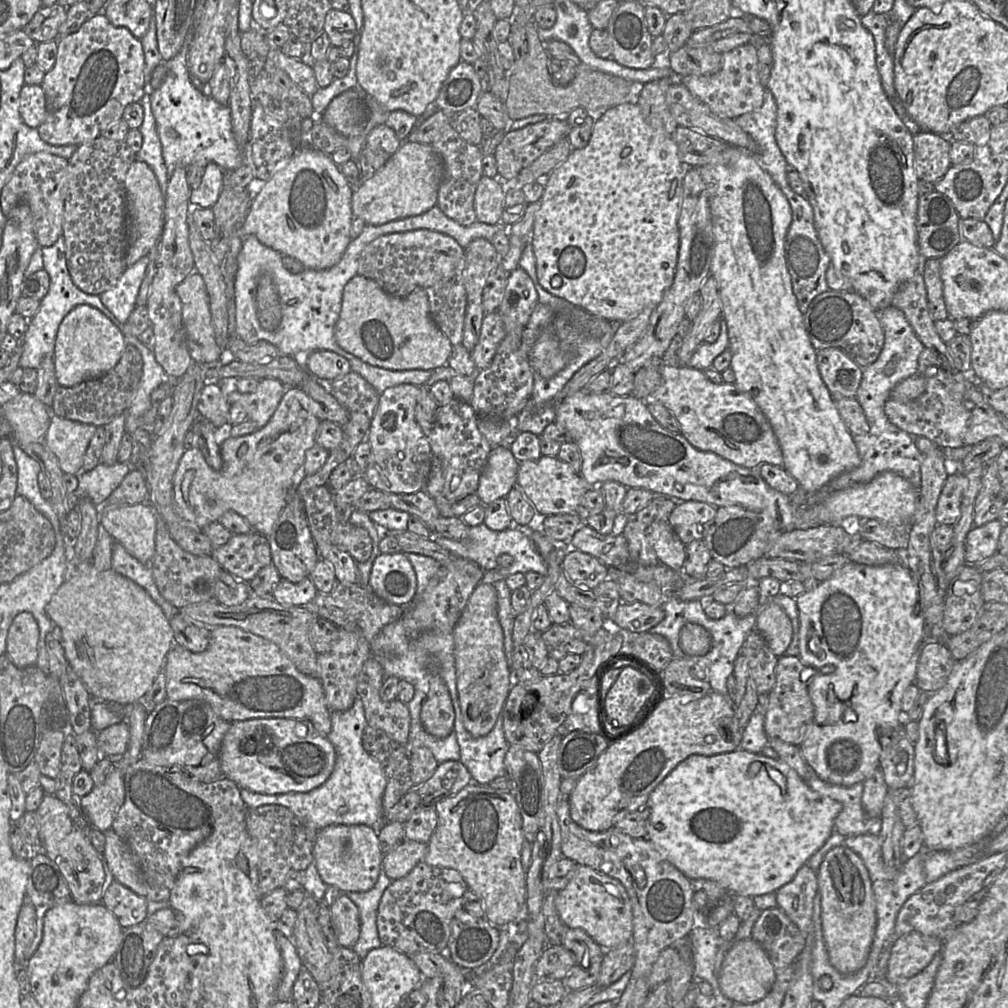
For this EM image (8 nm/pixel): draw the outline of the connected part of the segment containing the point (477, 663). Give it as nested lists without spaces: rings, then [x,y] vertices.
[[[481,581],[470,595],[453,631],[457,693],[465,729],[474,737],[487,735],[504,709],[510,692],[510,667],[504,652],[493,583]]]

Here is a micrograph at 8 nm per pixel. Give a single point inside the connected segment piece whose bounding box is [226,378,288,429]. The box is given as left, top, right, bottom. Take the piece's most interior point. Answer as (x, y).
(260, 405)

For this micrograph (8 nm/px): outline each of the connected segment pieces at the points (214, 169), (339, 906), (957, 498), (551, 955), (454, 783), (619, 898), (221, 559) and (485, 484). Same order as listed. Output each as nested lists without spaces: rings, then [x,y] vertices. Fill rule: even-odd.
[[[208,163],[197,188],[190,192],[189,202],[192,207],[212,207],[219,197],[224,183],[224,171],[215,163]]]
[[[343,894],[330,906],[331,925],[340,946],[352,948],[360,935],[360,915],[355,903]]]
[[[963,473],[948,476],[936,506],[937,524],[953,526],[958,521],[967,484],[968,479]]]
[[[563,945],[552,946],[545,950],[535,967],[536,980],[563,980],[576,966],[574,954]]]
[[[446,761],[438,765],[433,776],[415,787],[420,805],[434,806],[438,801],[453,796],[473,779],[467,768],[459,761]]]
[[[577,865],[567,886],[557,892],[555,907],[567,928],[582,929],[605,950],[632,941],[633,914],[627,891],[618,880],[589,866]]]
[[[256,531],[247,534],[233,534],[226,544],[213,548],[211,557],[215,559],[224,570],[247,583],[257,575],[260,569],[272,563],[268,538]]]
[[[509,446],[493,447],[480,475],[476,491],[481,503],[487,505],[499,498],[505,498],[516,486],[518,469],[519,462]]]

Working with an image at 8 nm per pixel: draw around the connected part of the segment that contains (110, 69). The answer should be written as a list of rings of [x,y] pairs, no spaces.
[[[103,12],[92,14],[74,33],[58,39],[54,66],[45,73],[41,87],[46,101],[46,116],[37,127],[40,138],[51,145],[80,145],[98,137],[119,119],[125,106],[140,102],[145,93],[145,57],[141,40],[129,29],[114,26]]]

